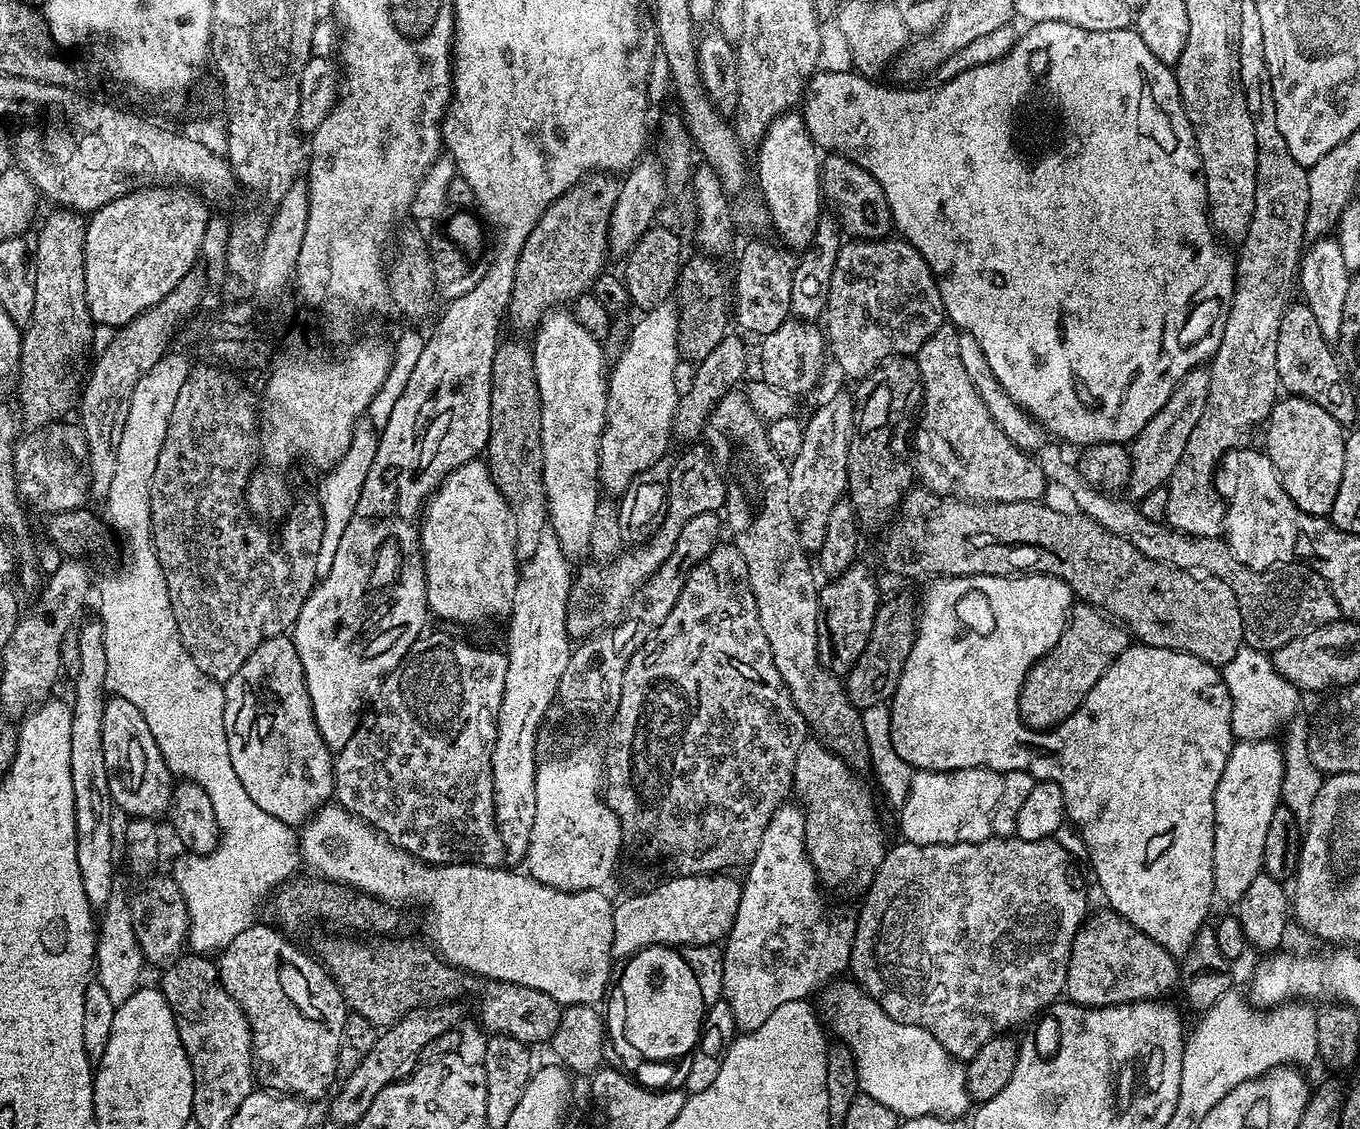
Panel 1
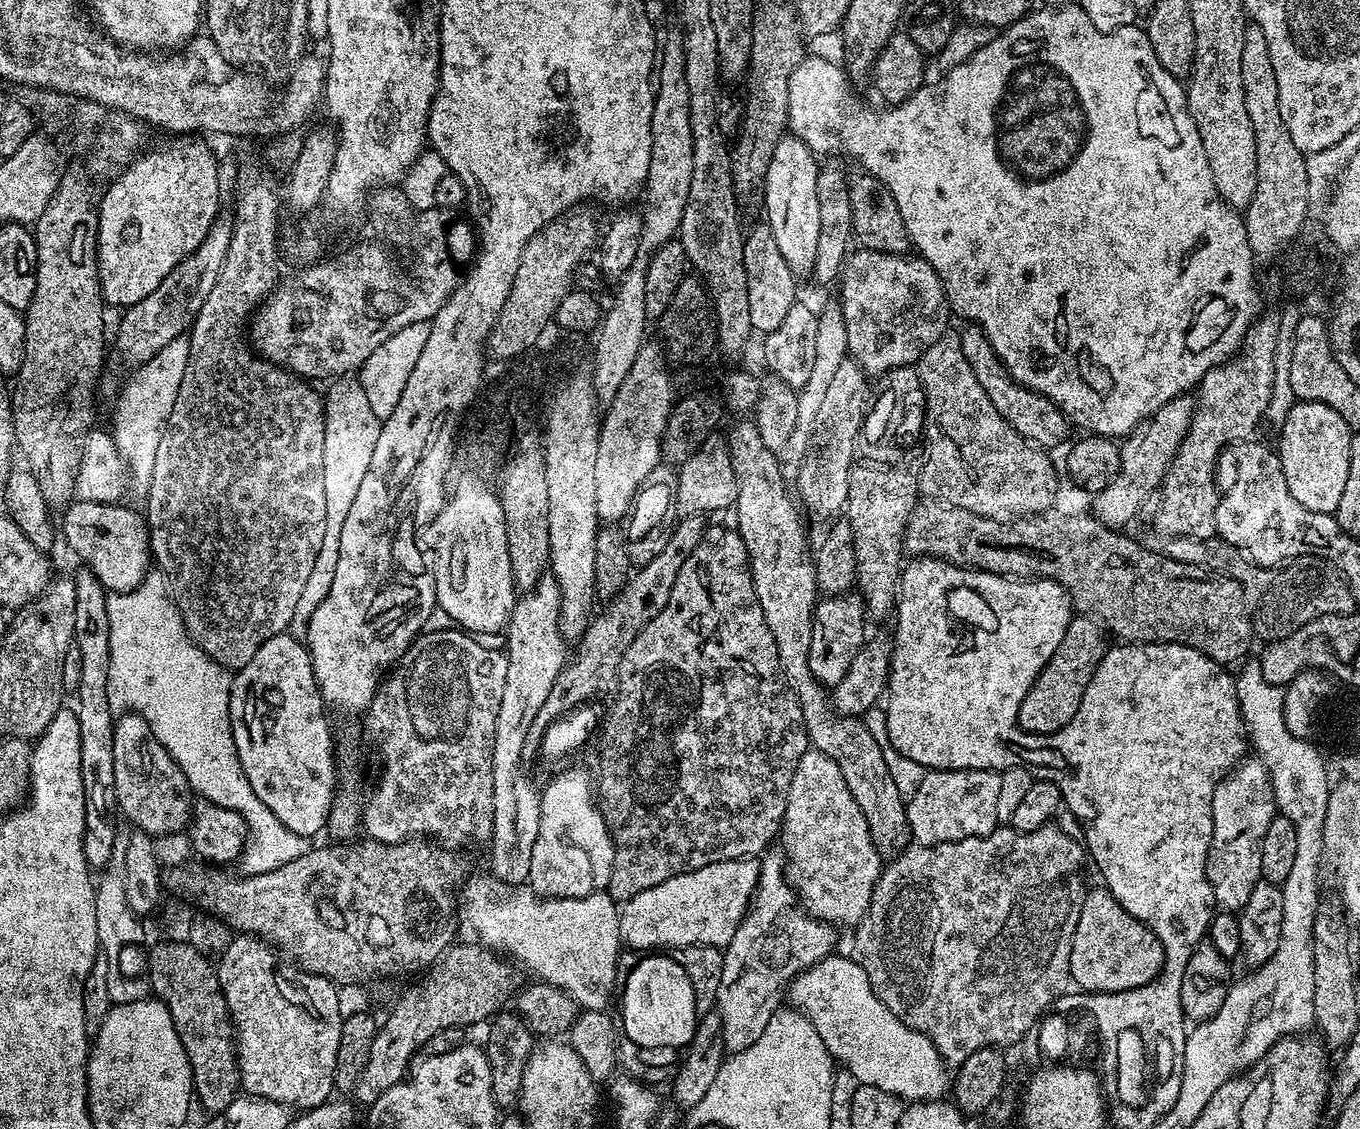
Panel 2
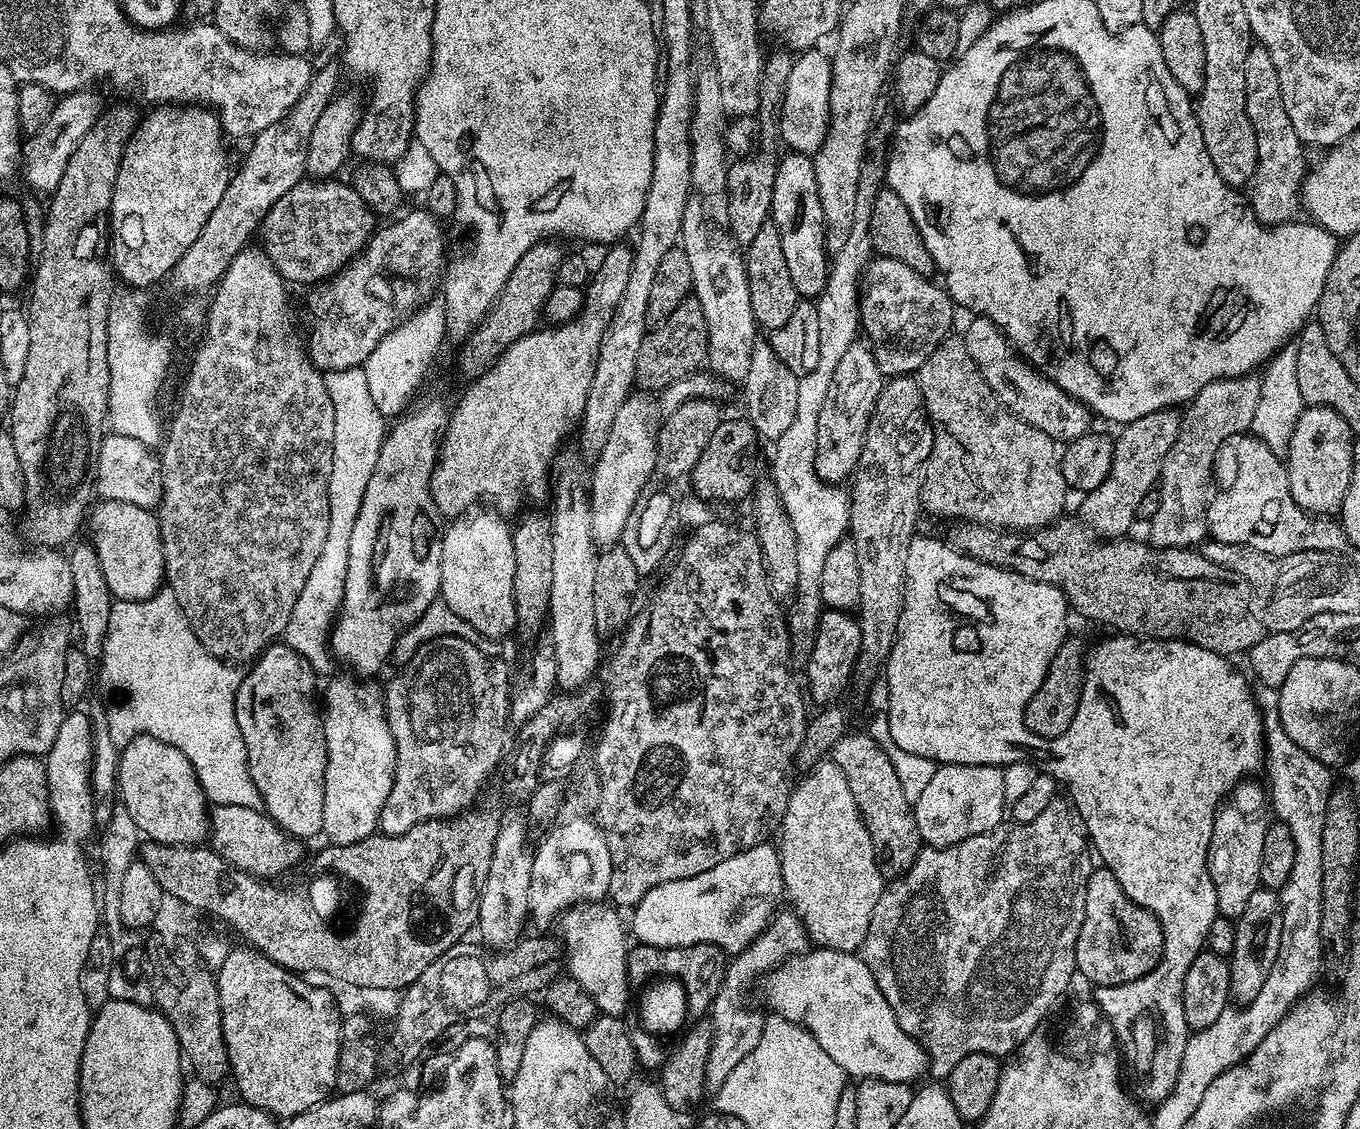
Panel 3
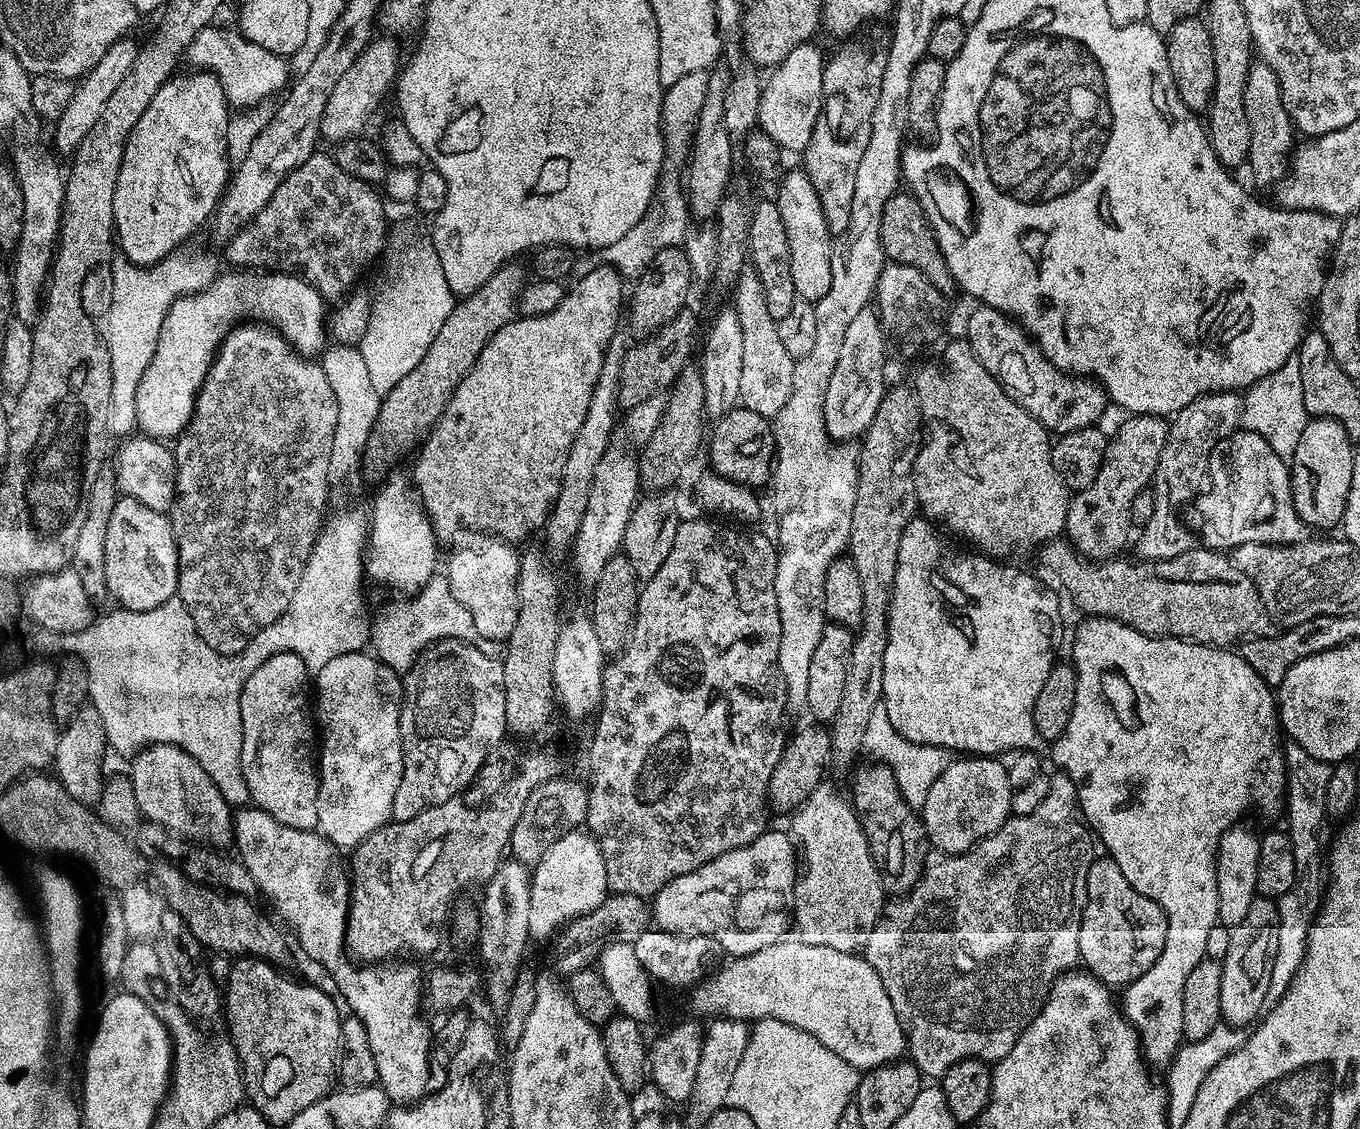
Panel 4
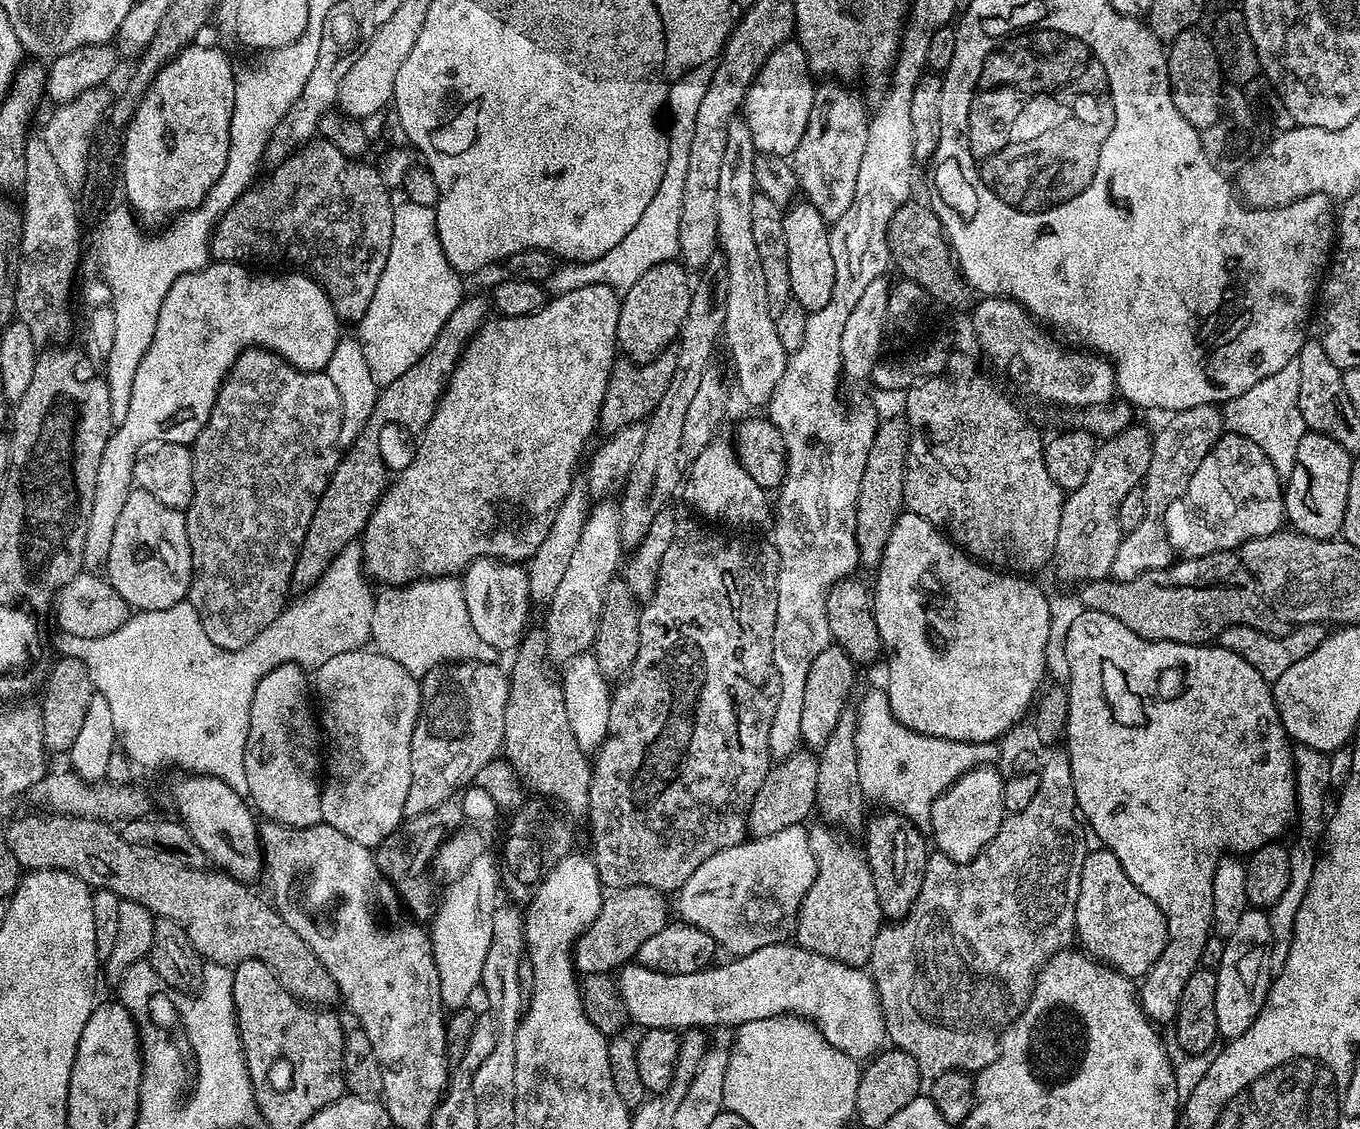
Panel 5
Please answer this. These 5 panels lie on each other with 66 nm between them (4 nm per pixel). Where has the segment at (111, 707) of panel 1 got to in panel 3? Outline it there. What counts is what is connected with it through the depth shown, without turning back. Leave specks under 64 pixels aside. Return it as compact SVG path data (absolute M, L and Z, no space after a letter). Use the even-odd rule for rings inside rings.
M141 734L134 737L129 744L120 748L116 787L119 803L129 811L141 837L159 844L175 844L177 846L196 846L203 841L200 840L203 836L205 839L210 828L210 816L206 808L204 812L206 797L192 763L182 754L182 750L153 736Z

